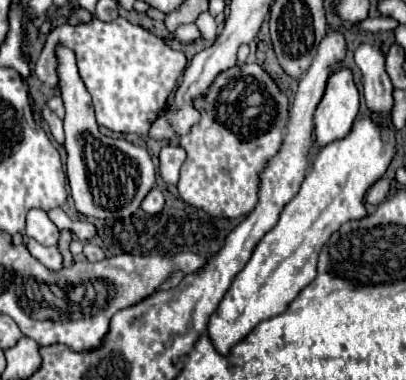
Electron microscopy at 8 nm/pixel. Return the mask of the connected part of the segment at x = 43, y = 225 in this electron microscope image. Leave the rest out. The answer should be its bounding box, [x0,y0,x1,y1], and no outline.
[25,209,61,245]

